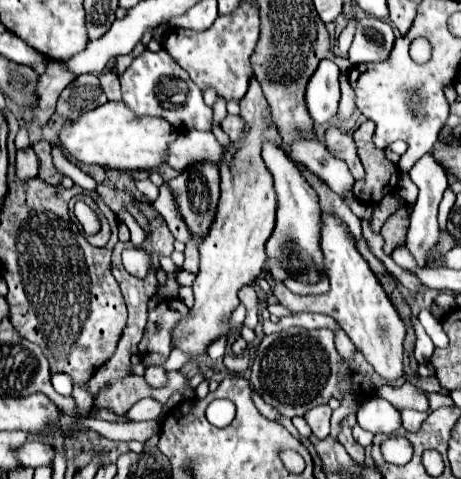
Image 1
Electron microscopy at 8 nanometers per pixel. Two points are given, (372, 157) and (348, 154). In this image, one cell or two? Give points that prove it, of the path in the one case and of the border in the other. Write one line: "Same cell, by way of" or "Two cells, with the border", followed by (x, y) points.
Two cells, with the border (351, 132), (358, 156), (360, 156), (360, 160), (364, 165), (364, 170), (366, 170), (366, 177), (363, 180), (355, 181)

